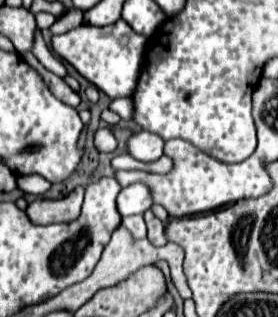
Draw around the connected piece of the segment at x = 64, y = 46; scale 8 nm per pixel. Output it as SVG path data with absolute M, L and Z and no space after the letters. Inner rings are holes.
M122 19L108 27L80 25L64 35L52 37L54 51L62 59L66 59L82 77L86 77L100 91L104 91L110 99L130 97L134 93L136 79L142 69L144 45L146 45L144 35L136 35ZM122 37L126 37L126 43L122 43Z

